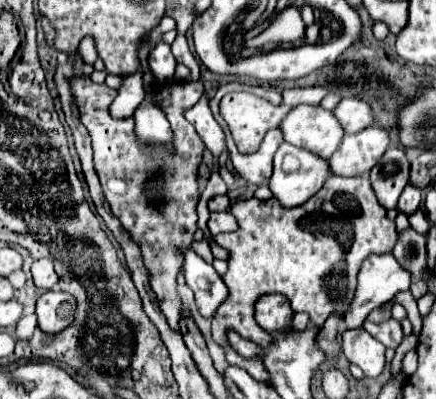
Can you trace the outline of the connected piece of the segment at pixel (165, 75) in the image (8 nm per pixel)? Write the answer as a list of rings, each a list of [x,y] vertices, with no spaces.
[[[159,42],[149,56],[149,66],[161,84],[175,80],[175,58],[165,42]]]

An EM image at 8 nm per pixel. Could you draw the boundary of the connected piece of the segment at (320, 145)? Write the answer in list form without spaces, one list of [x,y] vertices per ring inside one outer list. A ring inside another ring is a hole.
[[[295,106],[281,122],[283,140],[327,160],[341,144],[343,128],[321,106]]]

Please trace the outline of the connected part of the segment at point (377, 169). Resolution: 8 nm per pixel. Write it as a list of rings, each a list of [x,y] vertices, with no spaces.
[[[389,148],[381,160],[371,168],[371,186],[377,200],[387,208],[397,208],[399,194],[409,180],[409,162],[405,150]]]

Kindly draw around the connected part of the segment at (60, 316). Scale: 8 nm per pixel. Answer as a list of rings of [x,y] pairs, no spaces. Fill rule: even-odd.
[[[47,290],[37,300],[37,322],[45,334],[57,334],[73,322],[75,300],[67,292]]]

